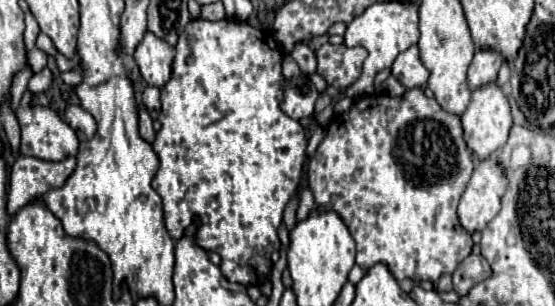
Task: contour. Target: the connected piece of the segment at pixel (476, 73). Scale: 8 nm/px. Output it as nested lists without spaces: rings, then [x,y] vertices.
[[[477,50],[473,56],[473,62],[469,66],[469,86],[471,90],[493,82],[497,78],[499,66],[503,64],[503,56],[493,50]]]

